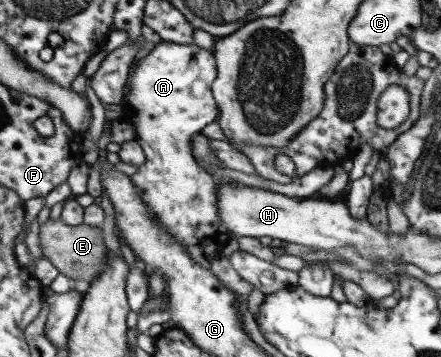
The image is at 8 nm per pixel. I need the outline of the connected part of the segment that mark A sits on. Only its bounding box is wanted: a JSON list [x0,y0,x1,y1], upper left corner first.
[117,41,233,267]

